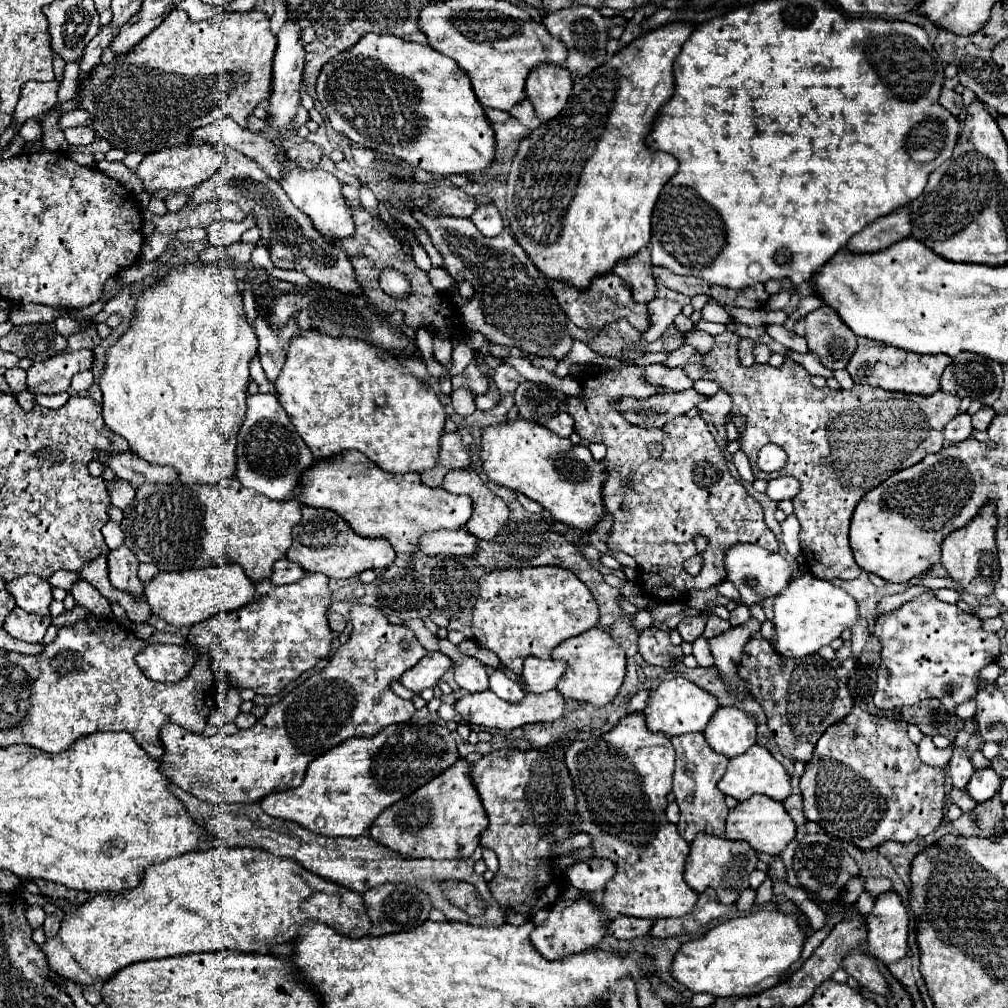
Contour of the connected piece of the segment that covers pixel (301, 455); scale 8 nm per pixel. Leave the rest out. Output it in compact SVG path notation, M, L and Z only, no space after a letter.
M271 393L247 397L247 417L237 435L237 479L269 499L295 499L301 493L301 477L315 463L313 453L293 429L289 415Z

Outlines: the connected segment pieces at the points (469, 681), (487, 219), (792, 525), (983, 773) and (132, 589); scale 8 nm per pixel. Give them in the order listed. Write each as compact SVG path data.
M439 639L439 647L441 653L453 657L453 667L455 667L455 681L461 689L469 691L469 693L477 693L477 691L485 691L487 689L487 671L485 665L469 655L463 655L451 641L447 639Z
M493 203L479 205L477 211L473 213L471 221L477 225L477 229L485 237L497 237L503 231L503 219L501 219L501 215Z
M787 515L787 519L781 523L781 531L783 531L783 545L785 545L787 553L797 559L801 555L801 547L799 547L799 519L795 515Z
M985 767L985 769L977 769L973 773L973 777L969 779L965 791L975 799L975 801L987 801L991 799L997 791L999 791L999 785L1001 785L1001 777L991 769L991 767Z
M123 545L115 551L109 551L107 559L109 559L109 581L113 583L113 587L117 587L119 591L133 593L135 597L143 597L145 585L137 577L139 561L135 553Z

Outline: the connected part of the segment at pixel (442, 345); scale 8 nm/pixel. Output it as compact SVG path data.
M435 341L433 349L435 349L435 359L441 365L447 365L451 361L451 349L453 349L451 341Z

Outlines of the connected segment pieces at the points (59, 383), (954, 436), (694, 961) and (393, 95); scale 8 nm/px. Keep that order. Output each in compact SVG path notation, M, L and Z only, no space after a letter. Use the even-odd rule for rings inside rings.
M65 351L27 369L27 389L37 395L55 395L69 389L73 375L93 367L93 351Z
M959 413L955 419L951 419L945 425L945 443L953 445L959 441L965 441L971 437L973 425L971 425L971 417L967 413Z
M761 909L755 913L747 913L743 917L723 921L717 927L713 927L705 937L685 943L675 955L671 973L679 983L683 983L693 993L711 993L715 997L741 997L741 995L761 993L783 981L789 967L801 959L801 951L809 935L811 927L805 915L795 915L795 913L787 915L781 911Z
M367 33L355 47L339 53L321 69L317 99L327 113L331 127L347 135L353 143L375 153L391 155L437 177L481 173L487 171L495 159L495 131L473 93L469 77L453 59L437 53L429 45L411 43L393 35Z

